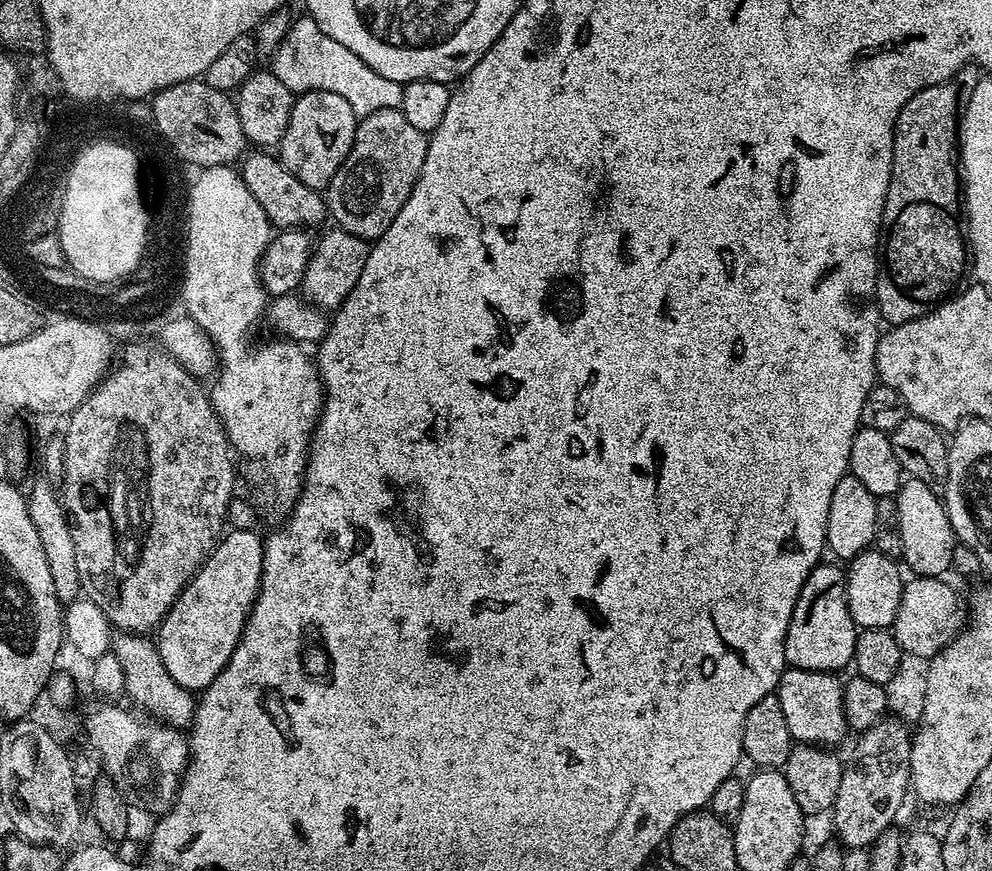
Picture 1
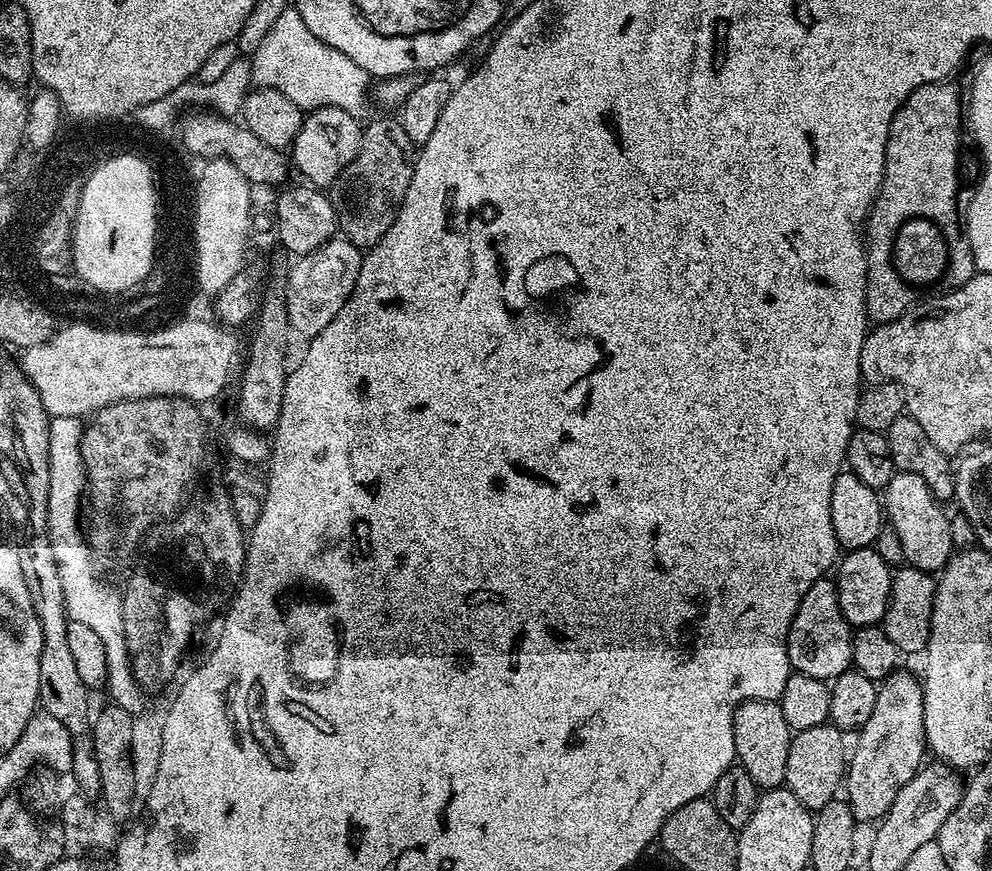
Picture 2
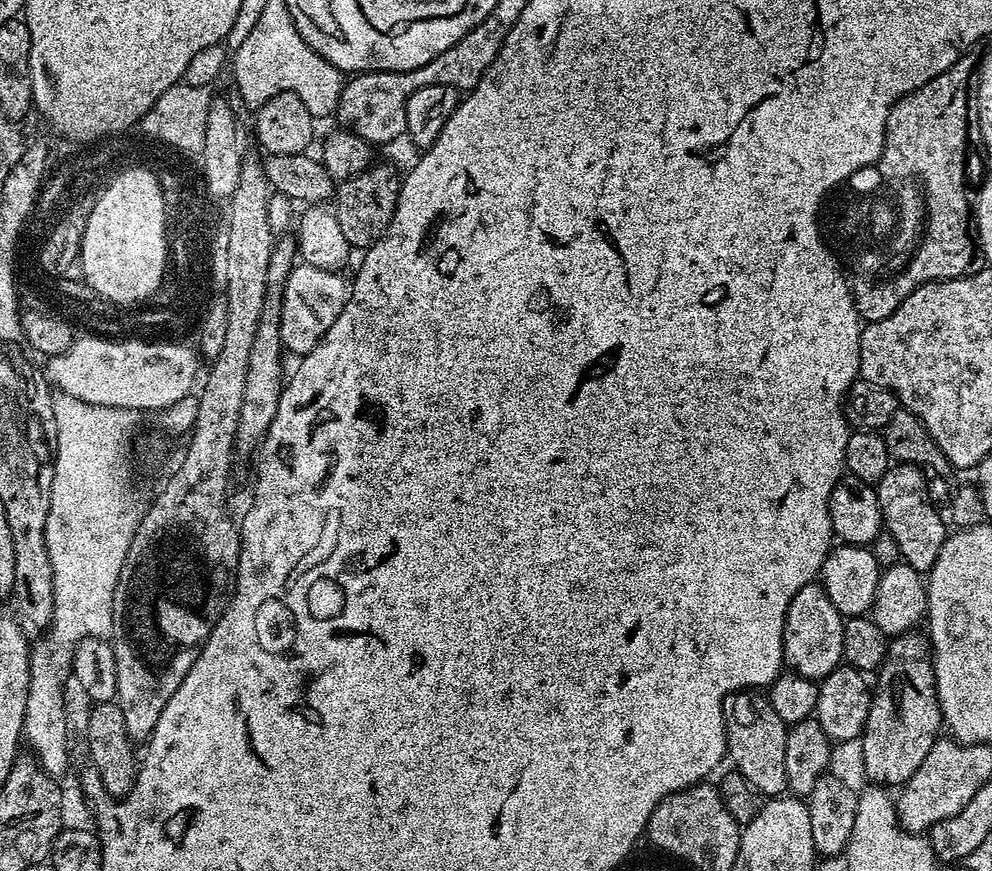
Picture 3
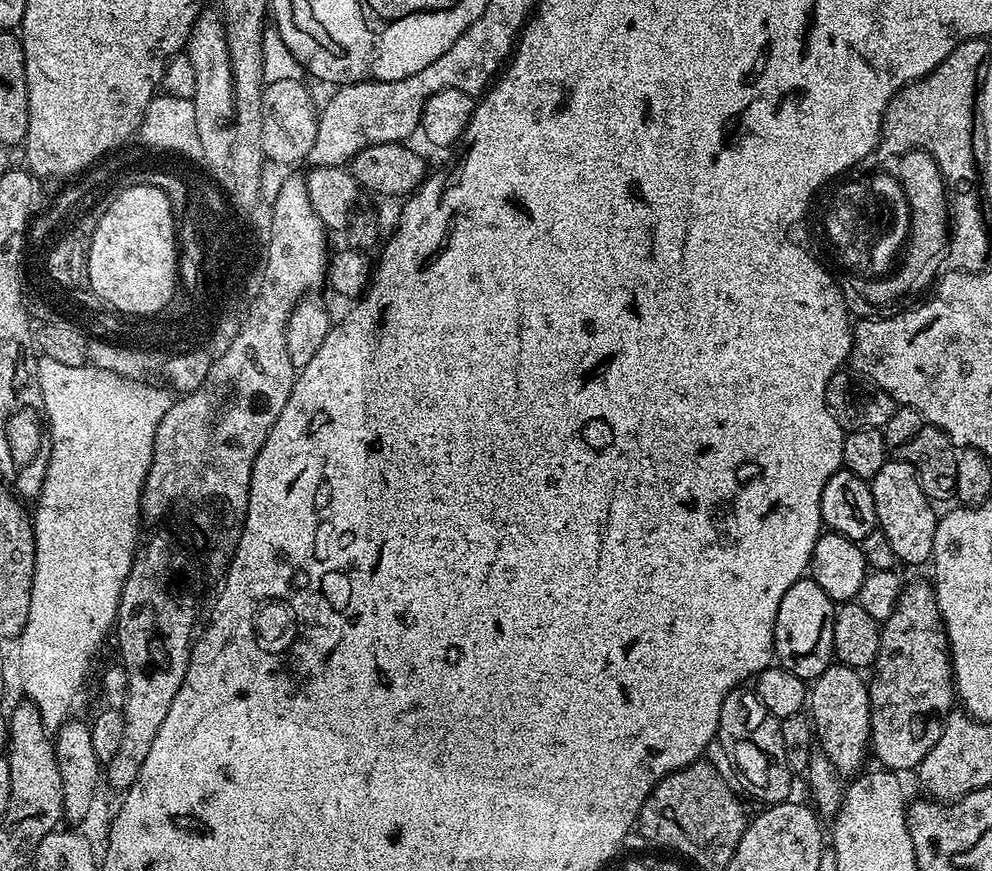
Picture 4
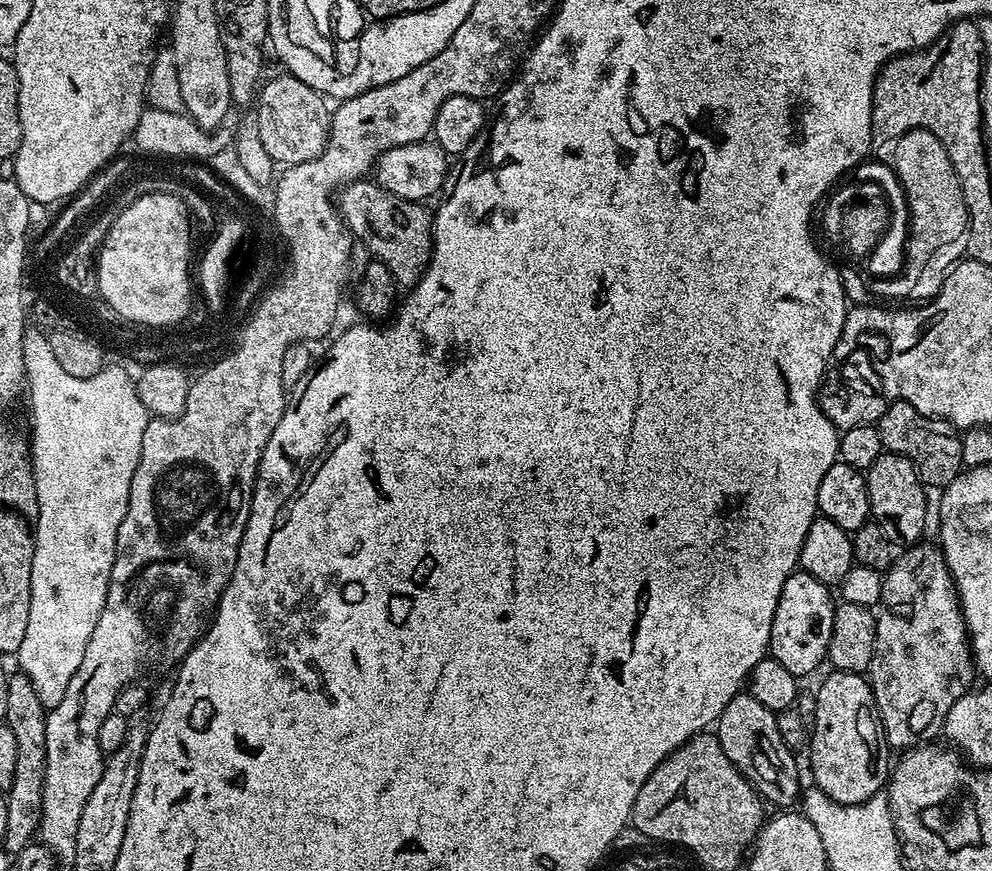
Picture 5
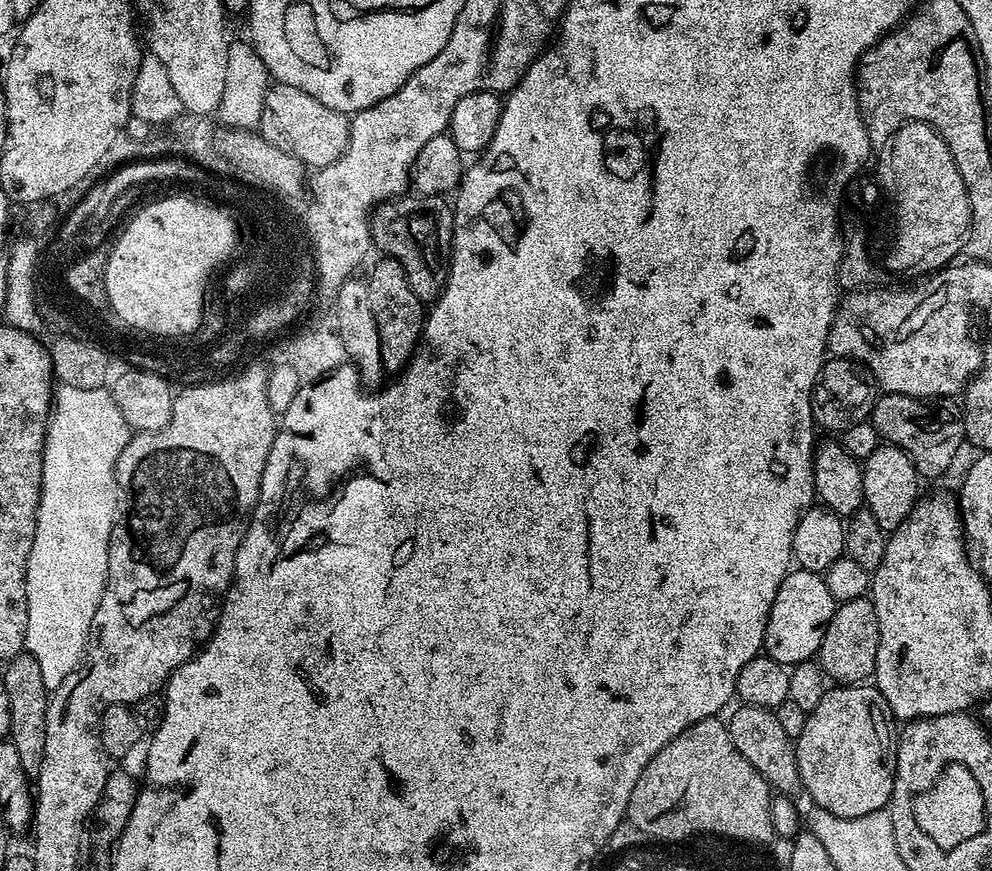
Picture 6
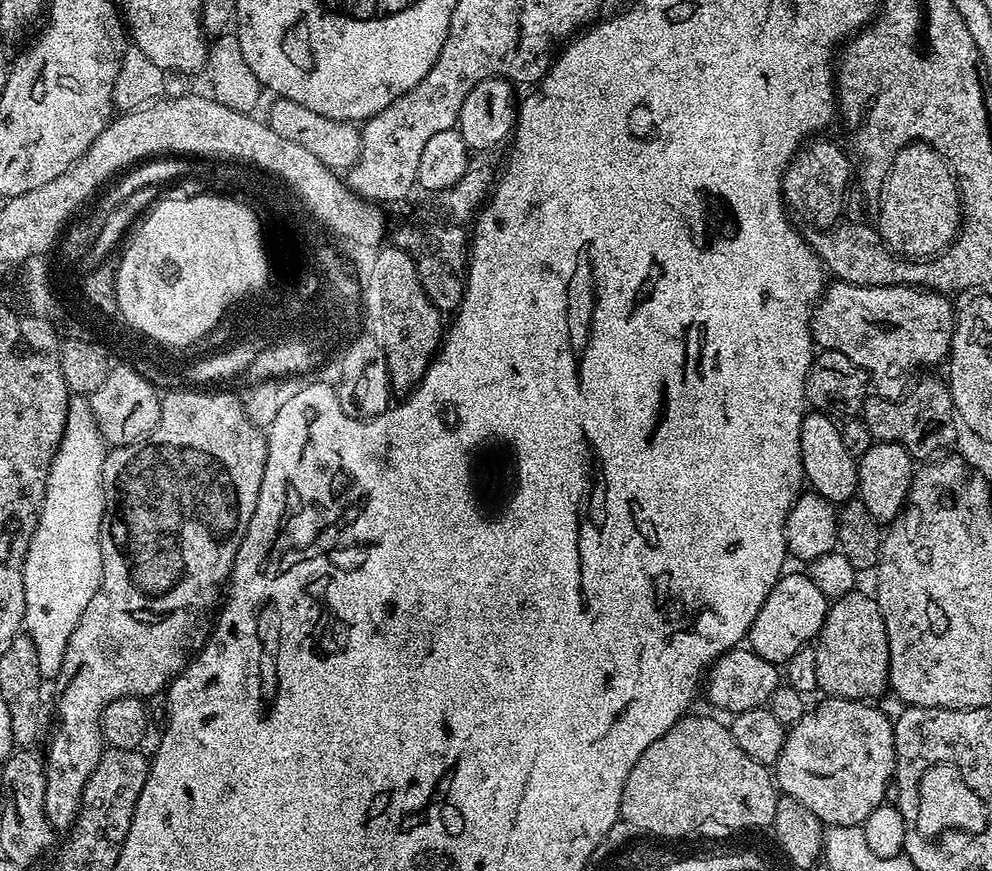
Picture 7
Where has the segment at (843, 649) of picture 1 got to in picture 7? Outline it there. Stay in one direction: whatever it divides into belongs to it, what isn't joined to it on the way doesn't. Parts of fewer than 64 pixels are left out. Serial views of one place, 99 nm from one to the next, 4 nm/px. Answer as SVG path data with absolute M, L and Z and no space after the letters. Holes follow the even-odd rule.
M803 571L790 572L781 575L774 590L766 594L766 602L762 602L762 610L758 610L746 637L747 647L754 654L777 666L783 666L791 656L798 654L800 648L809 647L815 641L830 603L807 574Z

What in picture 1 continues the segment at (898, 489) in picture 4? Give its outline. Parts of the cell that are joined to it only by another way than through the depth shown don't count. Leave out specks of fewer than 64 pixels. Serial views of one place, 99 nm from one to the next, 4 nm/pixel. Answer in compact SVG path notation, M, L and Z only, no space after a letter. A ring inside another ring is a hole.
M908 478L901 483L894 499L898 506L898 527L902 530L902 560L906 568L908 563L909 573L943 577L944 571L947 573L951 569L954 546L958 541L937 489L926 486L921 480Z

